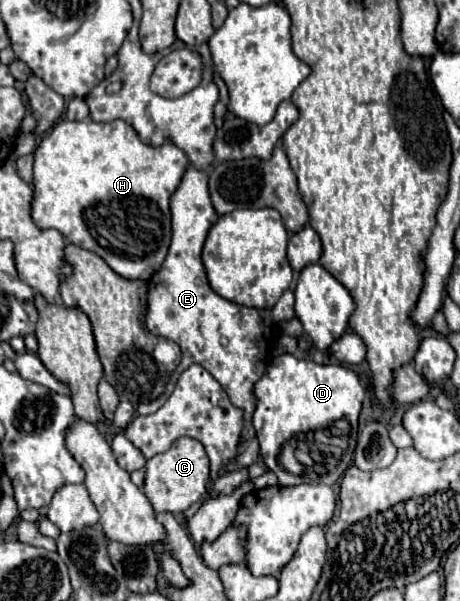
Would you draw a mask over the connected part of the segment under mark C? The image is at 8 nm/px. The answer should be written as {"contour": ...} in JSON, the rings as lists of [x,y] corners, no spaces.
{"contour":[[[180,437],[172,443],[172,447],[146,463],[146,479],[144,479],[144,495],[152,503],[154,511],[170,511],[182,513],[192,503],[200,501],[210,483],[210,461],[206,455],[204,445],[192,437]]]}

